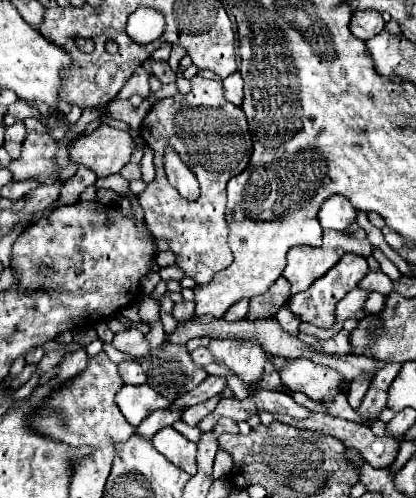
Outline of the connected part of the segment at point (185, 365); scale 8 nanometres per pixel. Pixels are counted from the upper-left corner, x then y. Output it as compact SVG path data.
M163 343L141 357L141 367L147 375L147 383L169 401L189 393L207 377L207 371L193 363L185 345Z

